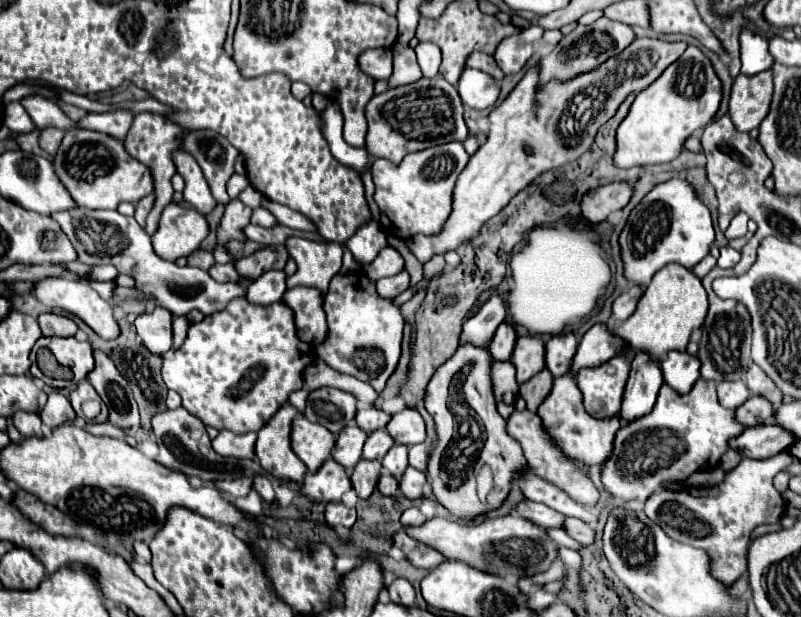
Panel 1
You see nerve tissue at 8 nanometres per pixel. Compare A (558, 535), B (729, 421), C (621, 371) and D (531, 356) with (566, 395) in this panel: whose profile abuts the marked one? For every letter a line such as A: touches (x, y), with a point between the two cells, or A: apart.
A: apart
B: touches (612, 444)
C: touches (584, 406)
D: apart

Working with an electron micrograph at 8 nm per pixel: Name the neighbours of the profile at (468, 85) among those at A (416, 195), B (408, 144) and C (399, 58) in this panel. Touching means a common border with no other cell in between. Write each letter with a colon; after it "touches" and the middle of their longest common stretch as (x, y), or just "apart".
A: apart
B: touches (459, 95)
C: apart

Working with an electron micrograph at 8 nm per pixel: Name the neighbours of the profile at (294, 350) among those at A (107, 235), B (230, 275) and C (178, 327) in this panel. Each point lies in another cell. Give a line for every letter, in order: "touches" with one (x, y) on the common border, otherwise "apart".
A: touches (226, 306)
B: apart
C: touches (184, 340)

